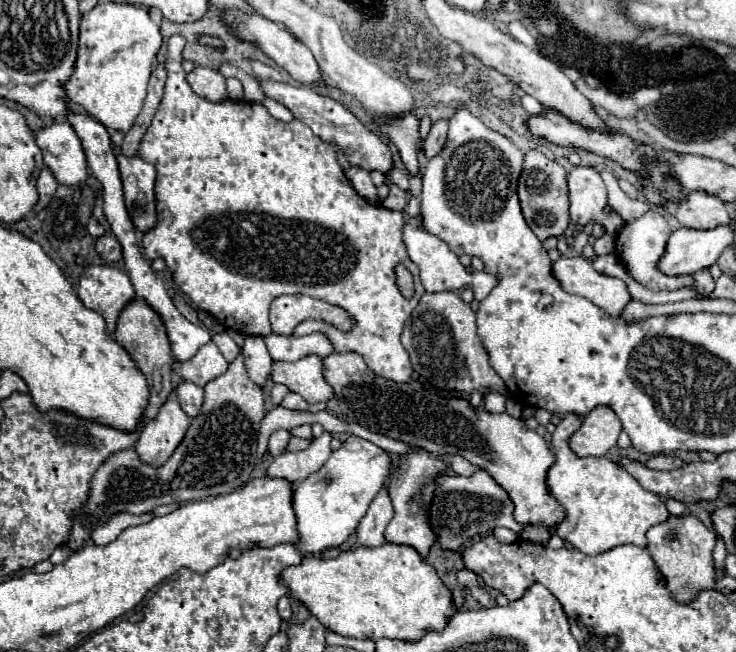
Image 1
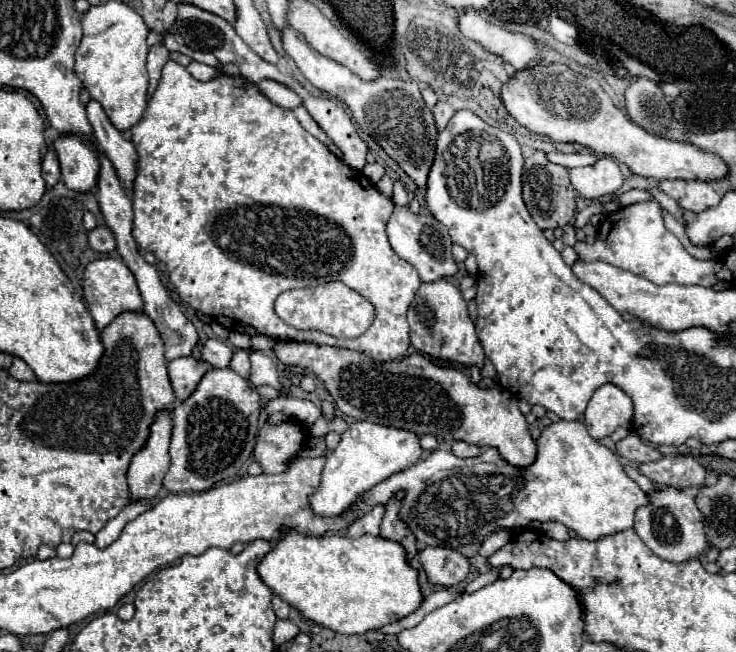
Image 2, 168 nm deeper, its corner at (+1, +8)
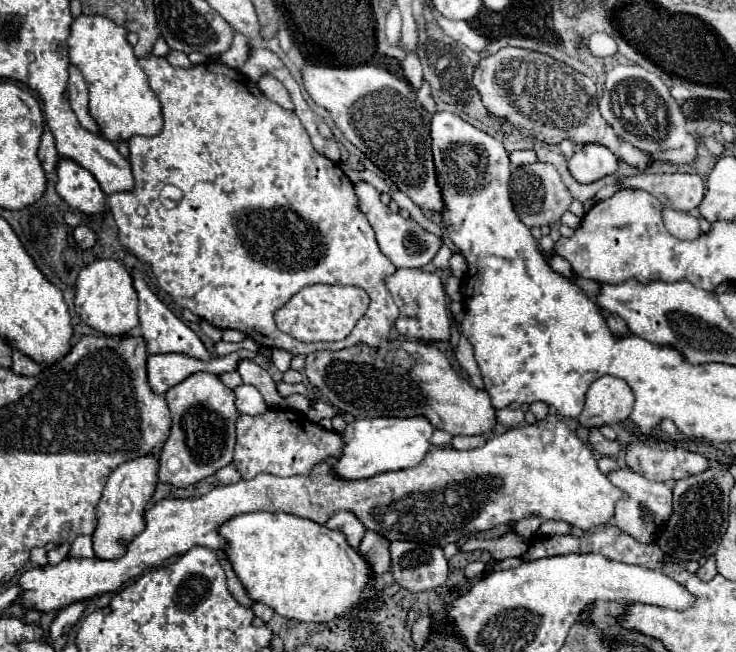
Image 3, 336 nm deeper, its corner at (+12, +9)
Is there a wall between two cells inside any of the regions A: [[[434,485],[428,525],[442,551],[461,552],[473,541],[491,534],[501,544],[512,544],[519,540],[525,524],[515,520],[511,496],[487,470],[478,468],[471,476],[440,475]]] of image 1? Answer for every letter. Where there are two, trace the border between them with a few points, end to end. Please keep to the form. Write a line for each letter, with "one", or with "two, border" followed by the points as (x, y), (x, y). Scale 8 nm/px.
A: two, border (492, 533), (500, 525), (508, 527), (518, 536)

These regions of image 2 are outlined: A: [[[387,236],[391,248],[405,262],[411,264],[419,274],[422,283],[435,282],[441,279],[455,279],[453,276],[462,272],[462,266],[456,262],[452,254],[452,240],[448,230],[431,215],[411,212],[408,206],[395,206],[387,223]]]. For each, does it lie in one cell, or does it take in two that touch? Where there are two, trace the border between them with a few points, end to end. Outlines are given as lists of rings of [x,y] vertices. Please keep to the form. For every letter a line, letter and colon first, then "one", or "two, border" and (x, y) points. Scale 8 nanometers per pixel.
A: one

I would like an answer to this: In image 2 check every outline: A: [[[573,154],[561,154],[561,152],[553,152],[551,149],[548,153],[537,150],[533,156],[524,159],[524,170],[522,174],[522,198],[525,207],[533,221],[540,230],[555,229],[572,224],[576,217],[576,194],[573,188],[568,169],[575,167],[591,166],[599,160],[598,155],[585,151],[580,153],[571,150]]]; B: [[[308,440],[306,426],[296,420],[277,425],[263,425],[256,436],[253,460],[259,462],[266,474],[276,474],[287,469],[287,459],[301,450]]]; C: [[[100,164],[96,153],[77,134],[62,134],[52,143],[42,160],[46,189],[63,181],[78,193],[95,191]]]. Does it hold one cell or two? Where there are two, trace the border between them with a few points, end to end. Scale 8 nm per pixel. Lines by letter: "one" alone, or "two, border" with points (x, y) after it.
A: two, border (547, 153), (546, 155), (551, 161), (563, 165), (567, 169)
B: one
C: two, border (51, 147), (58, 159), (60, 180)

